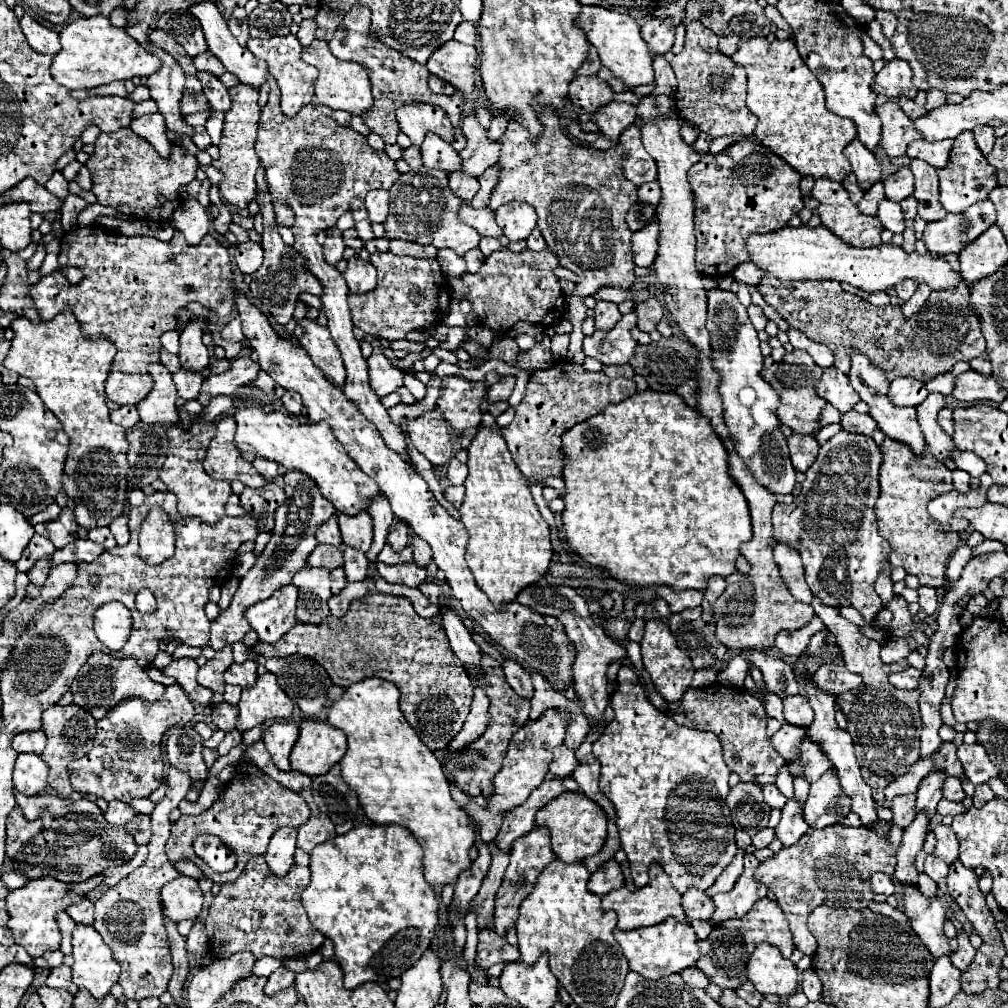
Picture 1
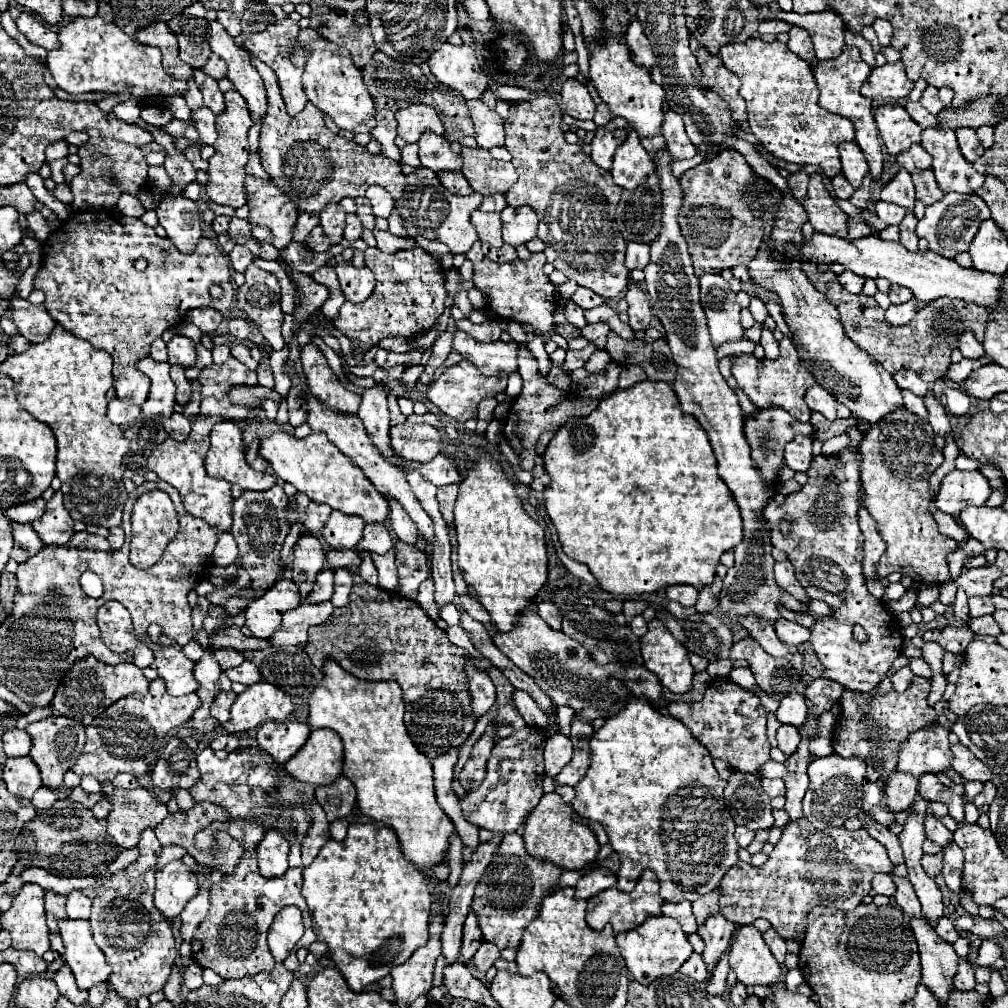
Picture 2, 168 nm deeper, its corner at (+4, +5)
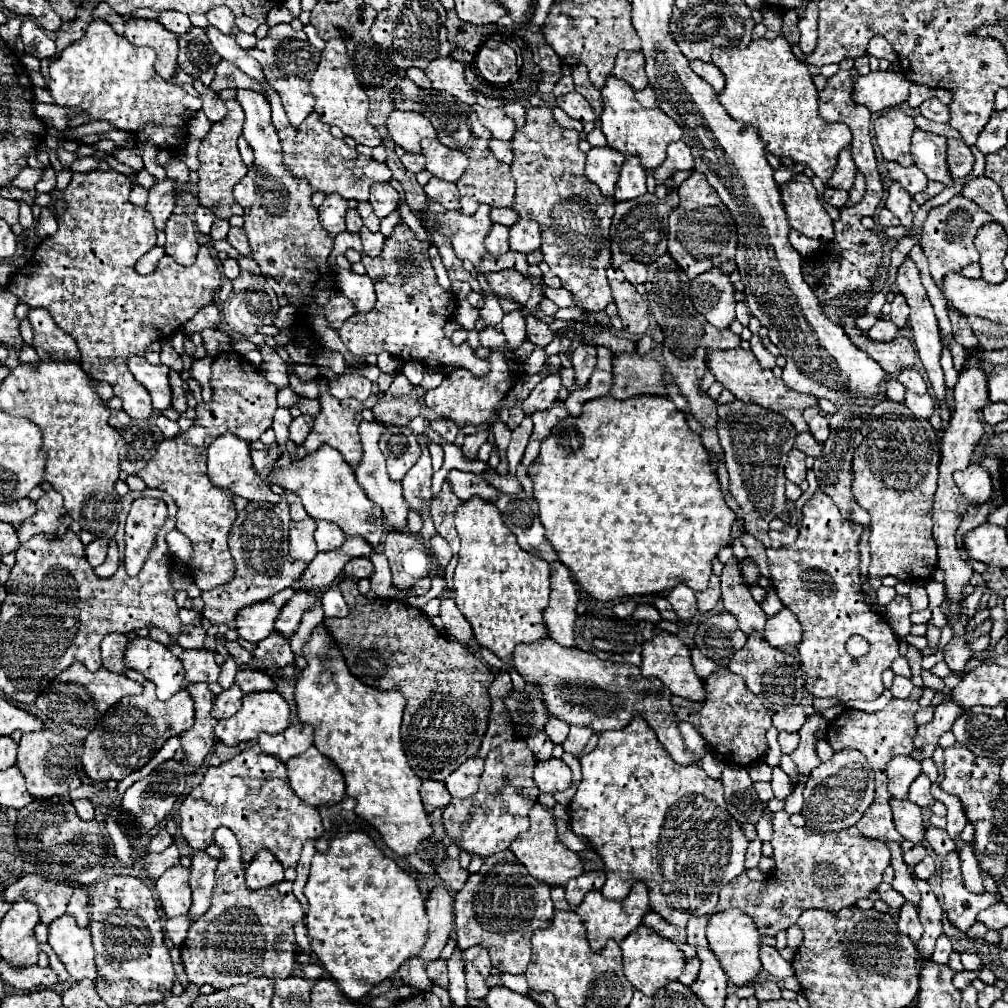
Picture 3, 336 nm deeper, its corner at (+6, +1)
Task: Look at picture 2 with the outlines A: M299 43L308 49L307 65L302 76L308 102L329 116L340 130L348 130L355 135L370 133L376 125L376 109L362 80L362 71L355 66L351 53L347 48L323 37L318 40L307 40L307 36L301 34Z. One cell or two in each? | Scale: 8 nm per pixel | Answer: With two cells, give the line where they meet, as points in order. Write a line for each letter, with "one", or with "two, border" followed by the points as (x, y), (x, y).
A: one

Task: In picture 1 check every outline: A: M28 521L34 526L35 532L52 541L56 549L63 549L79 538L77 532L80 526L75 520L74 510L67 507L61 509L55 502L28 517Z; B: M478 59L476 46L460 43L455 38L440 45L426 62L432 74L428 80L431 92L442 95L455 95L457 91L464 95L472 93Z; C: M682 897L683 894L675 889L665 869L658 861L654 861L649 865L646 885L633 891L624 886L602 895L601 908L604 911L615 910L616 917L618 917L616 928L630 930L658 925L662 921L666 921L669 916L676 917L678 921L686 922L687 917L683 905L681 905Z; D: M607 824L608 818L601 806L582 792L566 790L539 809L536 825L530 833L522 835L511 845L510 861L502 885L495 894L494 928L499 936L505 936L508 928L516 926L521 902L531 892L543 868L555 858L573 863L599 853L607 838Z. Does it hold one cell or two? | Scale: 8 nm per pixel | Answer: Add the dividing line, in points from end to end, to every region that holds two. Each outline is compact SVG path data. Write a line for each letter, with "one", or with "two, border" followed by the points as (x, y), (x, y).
A: two, border (62, 509), (52, 520), (33, 525)
B: two, border (432, 74), (448, 81), (457, 90)
C: one
D: two, border (536, 825), (543, 825), (548, 829), (551, 848), (556, 857)

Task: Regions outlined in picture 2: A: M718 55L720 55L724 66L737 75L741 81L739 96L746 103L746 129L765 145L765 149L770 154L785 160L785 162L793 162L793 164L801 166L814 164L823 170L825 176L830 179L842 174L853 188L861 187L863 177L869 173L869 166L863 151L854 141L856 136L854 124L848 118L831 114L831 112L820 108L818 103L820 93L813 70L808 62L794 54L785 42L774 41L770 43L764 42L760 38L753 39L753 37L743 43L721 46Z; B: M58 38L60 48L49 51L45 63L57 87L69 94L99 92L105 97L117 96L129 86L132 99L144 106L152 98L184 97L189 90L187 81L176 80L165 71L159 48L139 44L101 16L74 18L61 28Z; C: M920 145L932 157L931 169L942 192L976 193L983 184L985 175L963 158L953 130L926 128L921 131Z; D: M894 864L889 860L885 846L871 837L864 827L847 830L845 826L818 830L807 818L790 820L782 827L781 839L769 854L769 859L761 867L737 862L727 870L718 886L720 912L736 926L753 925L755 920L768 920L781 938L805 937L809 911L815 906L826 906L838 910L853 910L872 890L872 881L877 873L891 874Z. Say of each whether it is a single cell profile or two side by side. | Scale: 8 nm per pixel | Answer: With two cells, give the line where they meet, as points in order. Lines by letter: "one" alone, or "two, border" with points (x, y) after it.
A: two, border (853, 141), (843, 140), (838, 144), (837, 151), (842, 173)
B: one
C: one
D: one

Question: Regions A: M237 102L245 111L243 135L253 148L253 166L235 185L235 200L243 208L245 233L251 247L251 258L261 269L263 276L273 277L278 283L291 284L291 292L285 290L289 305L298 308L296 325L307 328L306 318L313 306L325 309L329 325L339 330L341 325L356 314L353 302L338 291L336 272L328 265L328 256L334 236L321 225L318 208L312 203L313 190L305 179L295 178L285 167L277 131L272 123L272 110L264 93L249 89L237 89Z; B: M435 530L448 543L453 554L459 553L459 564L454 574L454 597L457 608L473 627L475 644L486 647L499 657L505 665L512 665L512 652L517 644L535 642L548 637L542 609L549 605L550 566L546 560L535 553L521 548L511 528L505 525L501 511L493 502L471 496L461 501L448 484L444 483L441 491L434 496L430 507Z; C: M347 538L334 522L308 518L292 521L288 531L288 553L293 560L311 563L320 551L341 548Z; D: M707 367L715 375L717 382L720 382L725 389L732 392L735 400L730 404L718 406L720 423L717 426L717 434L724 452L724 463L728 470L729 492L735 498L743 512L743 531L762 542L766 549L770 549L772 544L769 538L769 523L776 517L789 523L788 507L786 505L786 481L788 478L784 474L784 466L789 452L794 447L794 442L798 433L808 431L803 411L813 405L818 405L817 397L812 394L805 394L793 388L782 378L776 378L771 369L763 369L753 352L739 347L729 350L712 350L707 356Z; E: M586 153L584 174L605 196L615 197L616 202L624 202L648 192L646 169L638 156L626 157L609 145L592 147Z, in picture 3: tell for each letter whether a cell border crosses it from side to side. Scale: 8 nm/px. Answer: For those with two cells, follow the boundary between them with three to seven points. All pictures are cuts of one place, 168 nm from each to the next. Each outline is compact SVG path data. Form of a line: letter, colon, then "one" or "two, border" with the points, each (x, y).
A: one
B: two, border (461, 503), (452, 512), (453, 525), (459, 538), (459, 552)
C: two, border (316, 520), (313, 539), (319, 551)
D: two, border (735, 399), (739, 399), (743, 403), (761, 405), (770, 411), (779, 413), (798, 432)
E: two, border (626, 157), (620, 165), (613, 190), (614, 196)

